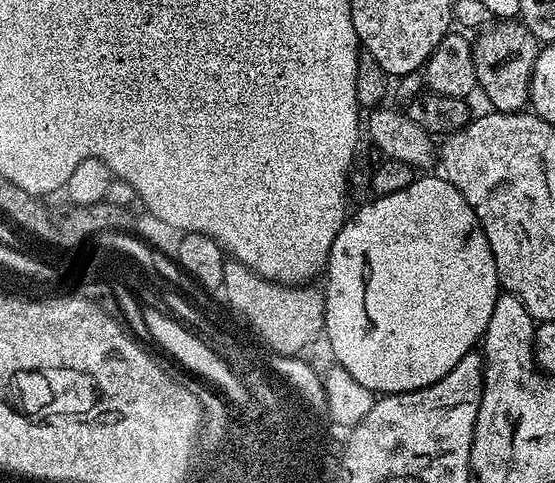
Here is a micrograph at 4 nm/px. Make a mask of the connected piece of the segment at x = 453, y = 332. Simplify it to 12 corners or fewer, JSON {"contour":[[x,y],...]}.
{"contour":[[445,177],[371,198],[324,272],[333,362],[440,381],[500,294]]}

